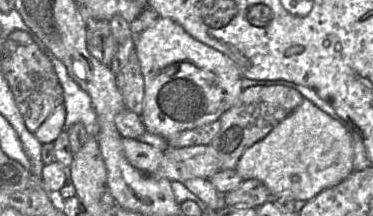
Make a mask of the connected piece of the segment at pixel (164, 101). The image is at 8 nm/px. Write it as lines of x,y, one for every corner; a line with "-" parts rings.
161,17
151,27
136,36
135,51
144,79
144,109
141,119
146,130
167,139
174,133
199,127
215,120
232,107
243,91
242,75
228,56
188,34
175,21

